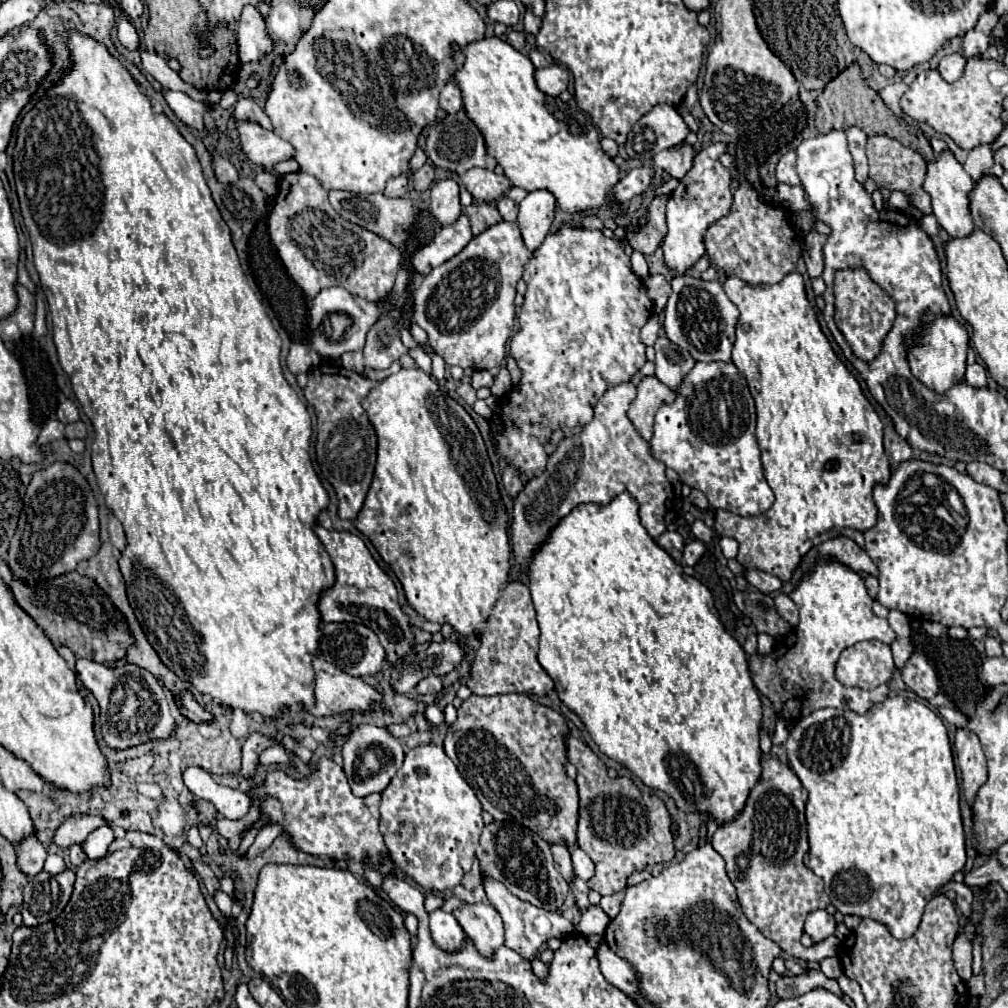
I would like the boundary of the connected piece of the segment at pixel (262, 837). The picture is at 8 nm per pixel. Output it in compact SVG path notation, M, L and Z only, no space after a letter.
M280 823L266 825L266 827L258 833L258 837L256 837L256 841L252 843L252 847L248 849L246 857L248 857L248 859L252 859L252 857L256 857L258 853L262 853L266 847L270 847L270 845L272 845L272 841L274 841L282 831L284 831L284 827L282 827Z

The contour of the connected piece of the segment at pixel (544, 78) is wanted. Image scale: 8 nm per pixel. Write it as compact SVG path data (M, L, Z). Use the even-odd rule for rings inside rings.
M556 63L548 65L544 69L536 69L534 77L536 77L538 89L546 95L552 95L552 97L558 97L568 87L568 81L570 81L568 71Z

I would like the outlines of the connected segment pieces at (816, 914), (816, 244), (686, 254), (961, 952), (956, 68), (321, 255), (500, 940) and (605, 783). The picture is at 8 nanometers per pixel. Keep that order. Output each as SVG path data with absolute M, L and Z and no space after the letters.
M822 909L812 911L812 913L808 915L808 919L806 919L804 931L812 937L814 943L820 943L820 941L824 941L826 937L830 937L830 935L836 931L834 917L828 915L828 913L822 911Z
M810 231L804 237L802 257L804 257L804 263L806 263L808 275L812 279L822 275L822 267L824 267L824 261L822 261L822 243L826 243L826 235L820 235L816 231Z
M714 143L702 149L694 157L694 167L680 179L680 185L672 191L668 199L666 205L668 233L662 241L662 251L664 251L664 265L676 271L678 275L684 275L688 269L692 269L694 263L706 253L704 239L708 227L730 213L730 205L732 205L730 173L718 161L718 157L724 151L726 151L724 143Z
M960 931L958 933L958 939L954 941L952 959L954 959L954 965L956 965L958 975L964 981L970 981L970 977L972 977L972 945L968 943L964 931Z
M952 53L952 55L946 55L946 57L940 61L938 71L940 71L940 75L942 75L948 83L954 83L956 79L962 77L964 65L966 65L966 59L964 59L960 53Z
M302 171L280 177L280 191L278 191L276 203L270 211L270 217L268 217L268 233L270 233L274 247L278 249L278 255L282 259L286 271L296 281L296 285L302 287L302 291L308 297L314 297L320 289L338 285L338 287L344 287L348 293L358 295L366 301L374 301L374 303L382 301L386 291L394 287L396 273L402 265L402 255L392 243L386 243L378 235L366 231L364 227L358 227L358 225L346 221L342 215L338 215L332 209L332 205L328 203L328 191L322 187L322 183L316 177L302 173Z
M464 903L454 911L454 917L482 957L492 959L494 951L504 945L504 923L492 905Z
M568 737L566 747L568 761L578 769L578 847L588 853L596 865L596 875L588 881L588 887L600 895L612 895L626 885L626 879L632 871L640 871L646 865L670 861L674 857L670 815L658 797L640 793L632 779L610 779L602 759L580 739Z

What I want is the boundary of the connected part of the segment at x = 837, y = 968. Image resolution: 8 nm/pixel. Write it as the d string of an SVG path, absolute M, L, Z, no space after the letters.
M827 957L820 962L820 969L825 976L835 980L838 980L843 973L841 967L838 957Z

